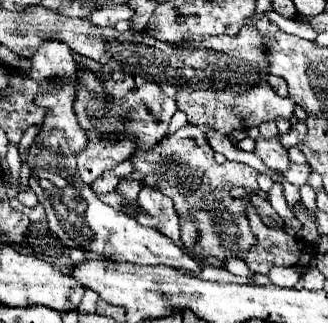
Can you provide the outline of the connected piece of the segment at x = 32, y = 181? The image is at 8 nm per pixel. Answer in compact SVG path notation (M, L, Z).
M45 41L31 59L31 79L39 79L39 83L45 81L45 91L35 97L35 103L45 107L47 115L39 135L29 149L29 187L37 193L39 203L45 205L49 229L67 247L81 247L87 251L103 253L111 261L129 261L137 265L169 265L173 269L199 273L201 265L195 263L179 245L169 241L155 227L145 227L137 223L135 217L125 217L123 211L105 205L97 199L93 189L79 179L75 159L85 149L87 137L85 131L79 127L71 107L75 99L75 75L79 69L71 49L59 41Z

